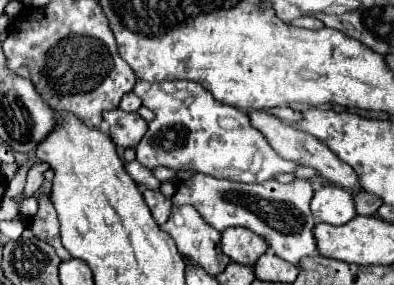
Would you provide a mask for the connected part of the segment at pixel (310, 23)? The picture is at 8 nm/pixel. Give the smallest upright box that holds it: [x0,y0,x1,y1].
[288,16,324,30]

